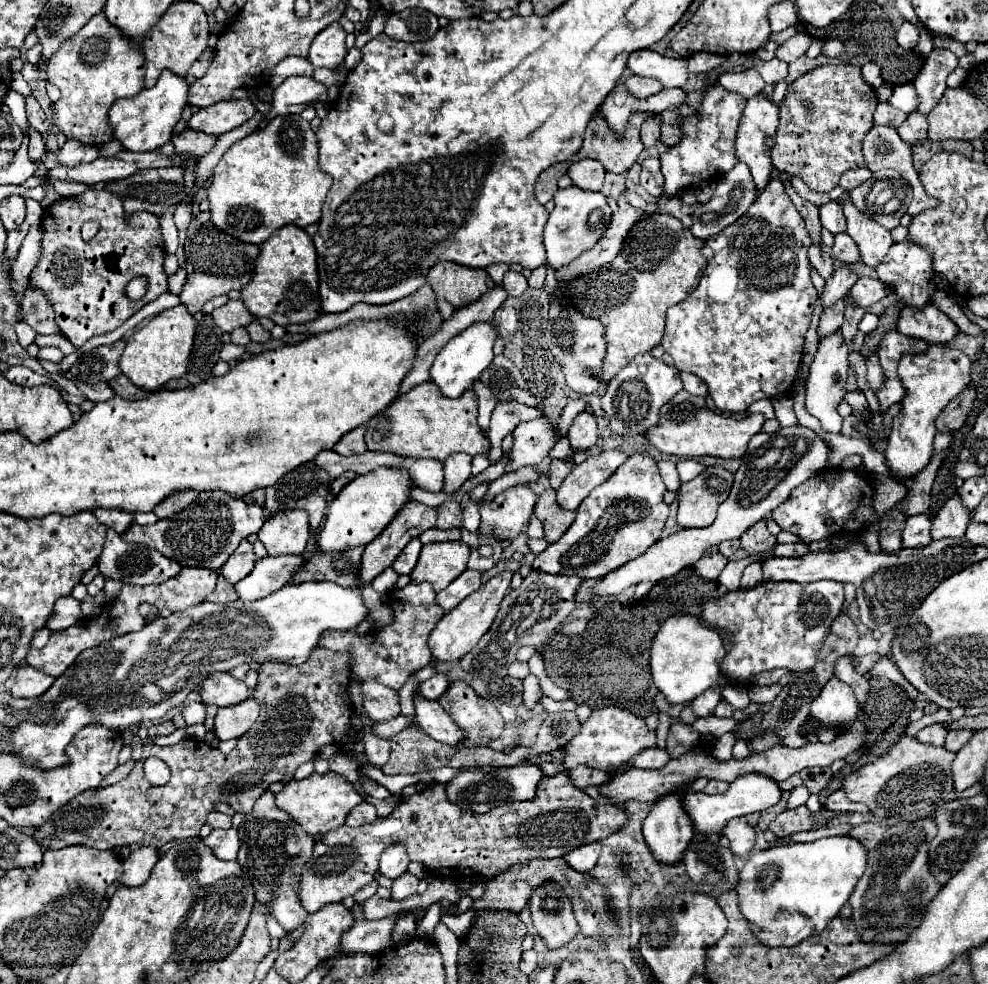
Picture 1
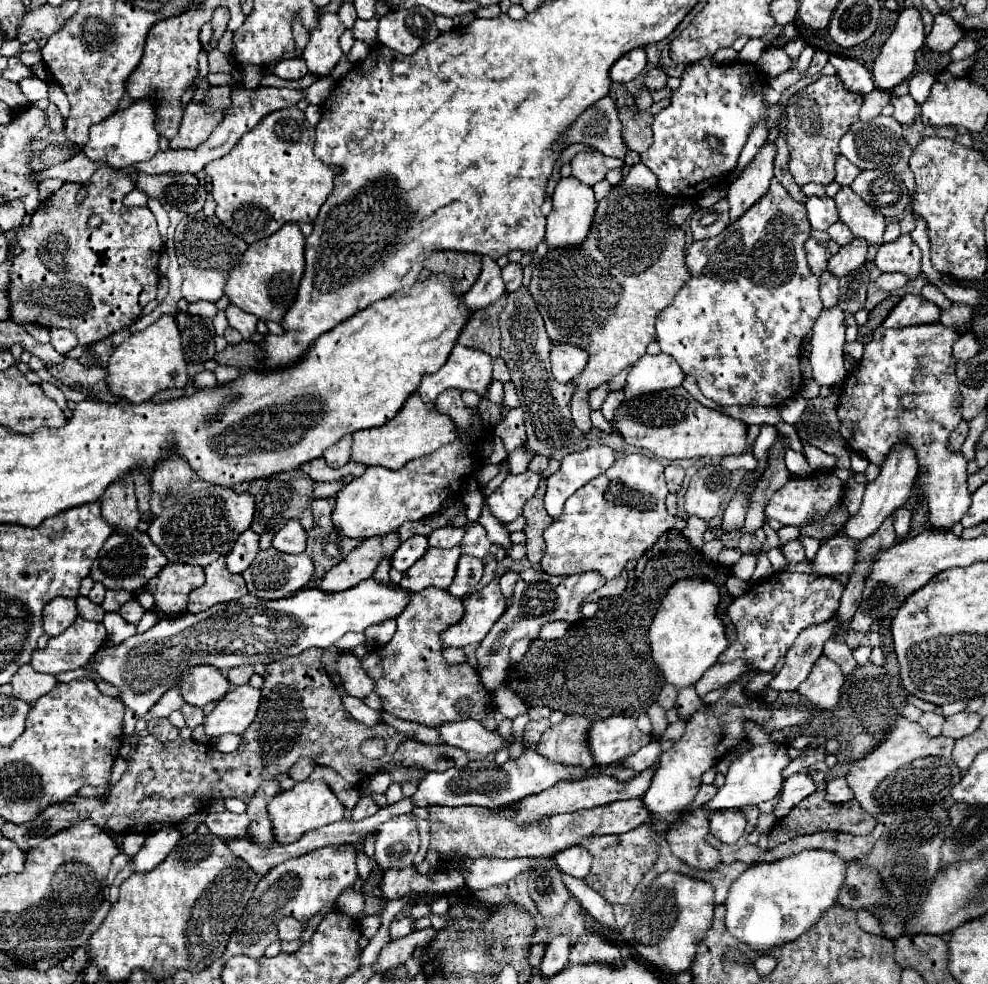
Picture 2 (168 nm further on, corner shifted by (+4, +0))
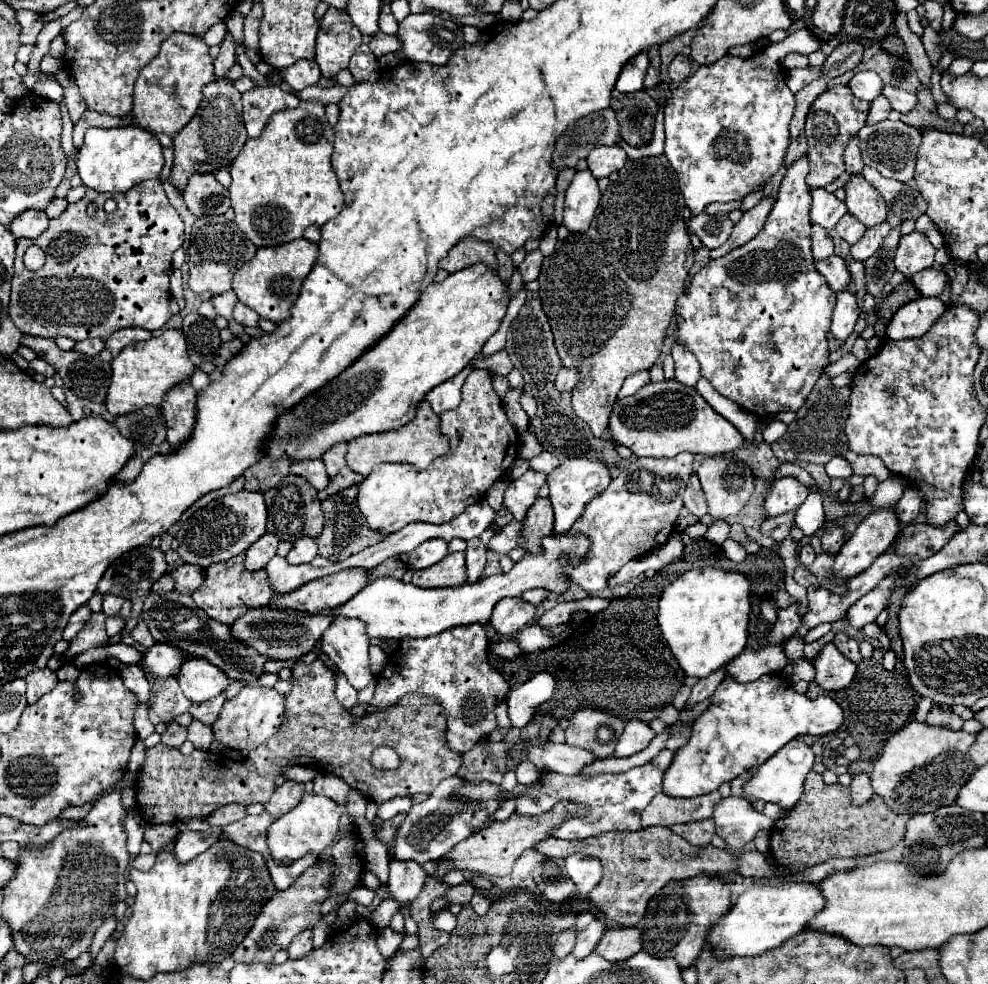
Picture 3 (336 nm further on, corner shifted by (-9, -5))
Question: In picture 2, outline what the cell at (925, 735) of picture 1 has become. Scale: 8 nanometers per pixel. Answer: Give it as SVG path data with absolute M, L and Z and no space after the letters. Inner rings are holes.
M923 713L923 717L919 719L919 725L931 735L941 735L941 727L943 727L945 719L939 715L939 713Z

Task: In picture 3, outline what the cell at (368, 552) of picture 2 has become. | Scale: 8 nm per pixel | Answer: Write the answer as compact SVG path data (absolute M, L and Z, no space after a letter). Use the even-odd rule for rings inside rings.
M362 568L342 570L332 576L312 580L304 584L304 588L296 588L296 592L288 592L284 596L272 596L268 608L278 608L278 610L292 608L292 610L318 614L322 610L332 610L346 604L366 584L368 584L366 570Z

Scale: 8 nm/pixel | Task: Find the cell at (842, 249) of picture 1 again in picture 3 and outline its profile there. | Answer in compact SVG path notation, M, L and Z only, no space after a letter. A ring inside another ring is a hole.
M846 212L846 214L840 218L840 222L836 224L836 232L838 232L838 236L844 238L848 244L856 244L856 240L860 240L860 238L864 236L866 226L864 226L860 220L856 220L850 212Z

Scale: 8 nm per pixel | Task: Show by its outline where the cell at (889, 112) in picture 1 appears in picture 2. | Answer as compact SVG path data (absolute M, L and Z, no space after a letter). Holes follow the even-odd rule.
M875 89L869 95L865 95L863 97L863 107L859 111L861 121L871 121L871 119L879 117L881 115L881 109L889 103L889 99L891 99L889 93L883 91L883 89Z

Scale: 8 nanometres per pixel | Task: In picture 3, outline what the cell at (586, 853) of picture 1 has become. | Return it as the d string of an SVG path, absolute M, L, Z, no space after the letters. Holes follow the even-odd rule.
M572 854L566 858L566 872L576 884L578 892L588 894L602 878L602 866L596 858L582 858L578 854Z

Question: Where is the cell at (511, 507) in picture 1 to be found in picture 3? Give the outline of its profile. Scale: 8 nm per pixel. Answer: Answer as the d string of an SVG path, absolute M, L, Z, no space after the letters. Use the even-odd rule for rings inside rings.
M528 470L520 478L512 480L506 494L504 494L504 504L512 512L514 520L522 522L528 508L534 504L538 498L538 490L546 484L546 474L540 474L536 470Z

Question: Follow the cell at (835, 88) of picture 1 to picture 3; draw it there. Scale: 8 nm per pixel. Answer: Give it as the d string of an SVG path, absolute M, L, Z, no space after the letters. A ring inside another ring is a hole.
M834 86L816 98L806 118L808 160L810 160L810 174L806 176L806 184L810 188L824 188L844 172L844 160L842 160L844 148L848 140L854 134L858 134L858 130L866 124L866 116L868 116L868 102L856 98L848 86Z

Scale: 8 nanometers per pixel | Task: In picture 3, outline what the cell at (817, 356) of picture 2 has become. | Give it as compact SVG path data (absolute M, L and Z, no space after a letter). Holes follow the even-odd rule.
M852 290L838 292L838 302L832 316L832 334L836 340L846 340L850 332L854 330L854 324L858 320L858 306L856 296Z

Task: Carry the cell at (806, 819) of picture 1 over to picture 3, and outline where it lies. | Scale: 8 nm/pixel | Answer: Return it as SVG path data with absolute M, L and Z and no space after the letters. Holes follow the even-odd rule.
M810 772L798 804L780 816L770 830L770 854L786 874L796 874L830 858L868 856L890 850L904 838L908 820L908 814L892 812L884 798L876 794L866 804L854 806L850 788L824 784L822 774Z

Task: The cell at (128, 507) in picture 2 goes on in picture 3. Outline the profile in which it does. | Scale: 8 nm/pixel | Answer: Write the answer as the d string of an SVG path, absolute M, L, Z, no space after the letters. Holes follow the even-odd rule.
M144 406L136 412L116 416L112 426L134 442L132 458L128 460L128 464L124 464L124 468L116 476L120 482L132 482L136 474L140 474L144 460L152 458L158 452L160 444L166 440L166 428L162 424L160 408Z

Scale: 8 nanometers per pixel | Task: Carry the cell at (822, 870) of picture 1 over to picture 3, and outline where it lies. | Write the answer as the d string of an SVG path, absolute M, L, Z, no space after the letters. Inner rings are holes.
M788 882L778 888L768 884L752 884L744 894L740 894L730 912L710 928L706 942L720 960L728 960L732 956L756 956L760 952L778 948L782 942L802 932L806 922L814 918L822 908L824 896L816 884Z

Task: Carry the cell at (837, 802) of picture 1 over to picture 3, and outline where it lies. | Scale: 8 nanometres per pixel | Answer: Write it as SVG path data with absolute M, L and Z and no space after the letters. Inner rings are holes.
M856 774L852 784L850 784L850 788L852 788L854 804L864 804L874 794L874 790L870 786L870 776L868 774Z

